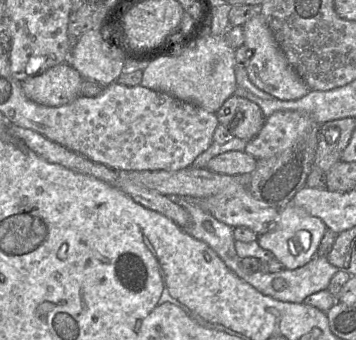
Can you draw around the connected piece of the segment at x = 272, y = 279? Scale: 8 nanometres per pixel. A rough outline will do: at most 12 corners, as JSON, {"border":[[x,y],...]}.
{"border":[[316,255],[294,270],[240,279],[275,300],[303,303],[338,271]]}

